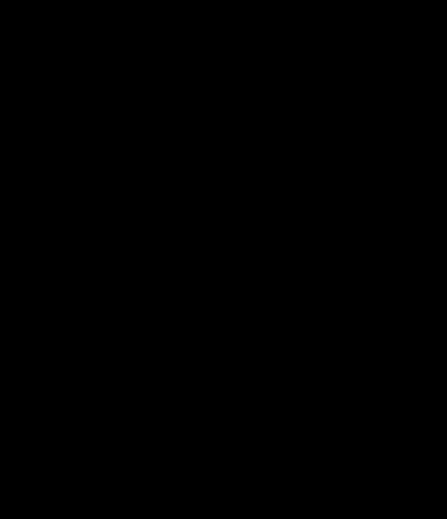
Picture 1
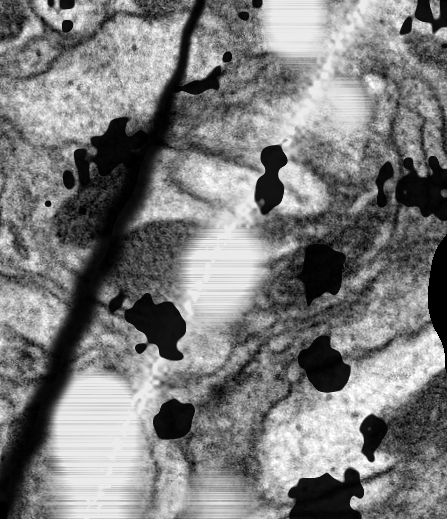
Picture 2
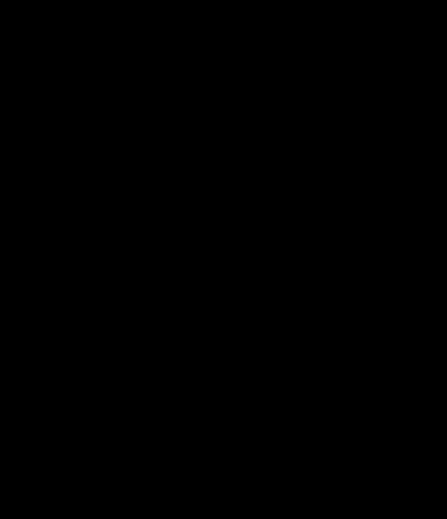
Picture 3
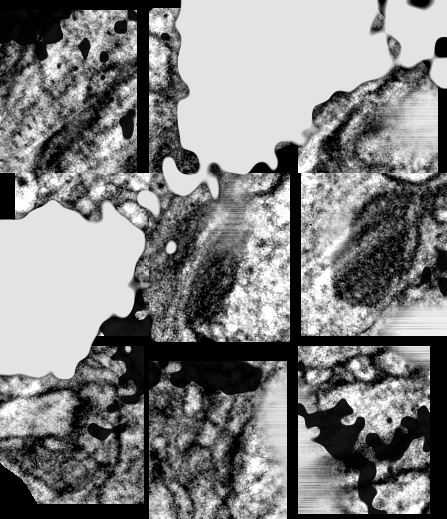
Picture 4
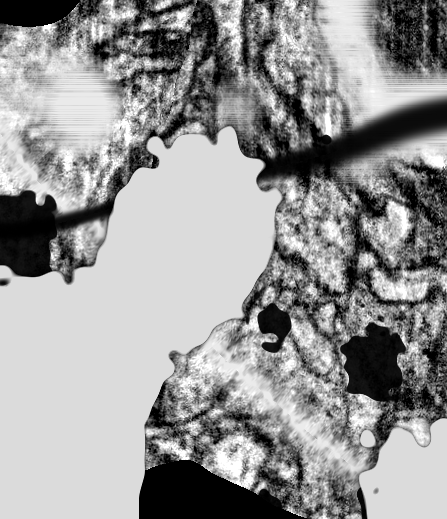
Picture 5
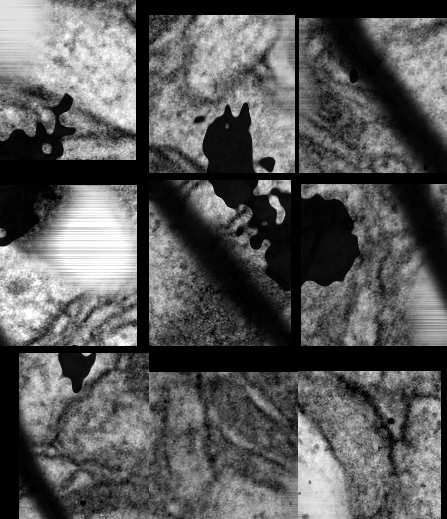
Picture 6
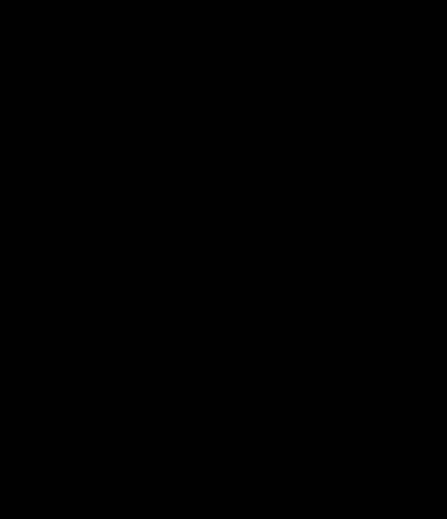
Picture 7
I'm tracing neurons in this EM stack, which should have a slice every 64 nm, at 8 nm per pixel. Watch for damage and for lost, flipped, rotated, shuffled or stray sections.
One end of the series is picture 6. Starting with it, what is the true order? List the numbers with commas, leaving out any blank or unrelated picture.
6, 2, 5, 4

